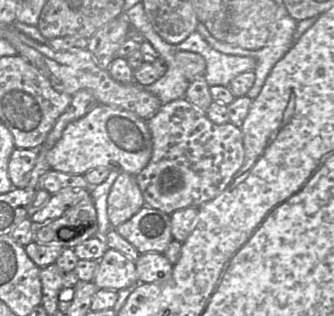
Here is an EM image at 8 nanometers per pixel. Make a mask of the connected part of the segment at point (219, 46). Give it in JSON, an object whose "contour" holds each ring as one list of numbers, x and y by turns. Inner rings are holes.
{"contour":[[283,5,277,6,275,14,274,31,266,45,257,50,250,50,233,46,228,43,221,43,213,38,210,33,201,25,198,25,197,32,200,32,208,44,215,50,228,55,239,55,253,57,257,61,255,71,257,73,255,82,249,91,248,97,256,98,266,78,292,48,295,38,297,21,291,18]]}

